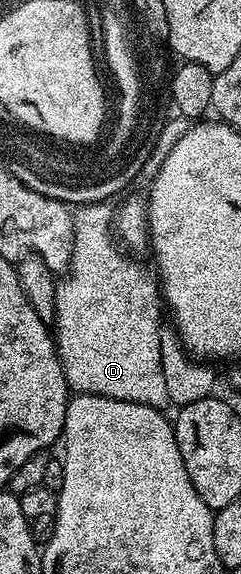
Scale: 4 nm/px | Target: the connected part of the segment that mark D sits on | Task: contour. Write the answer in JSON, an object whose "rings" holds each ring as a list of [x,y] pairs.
{"rings":[[[88,204],[73,213],[74,245],[70,266],[54,289],[52,335],[58,345],[58,357],[64,370],[66,387],[73,391],[75,388],[78,391],[75,393],[96,396],[103,400],[116,398],[146,404],[149,408],[165,409],[170,400],[161,365],[160,340],[164,329],[161,320],[162,316],[164,320],[164,312],[160,307],[159,285],[152,276],[150,281],[149,274],[136,261],[129,260],[134,258],[120,247],[112,231],[115,209],[106,204]]]}

